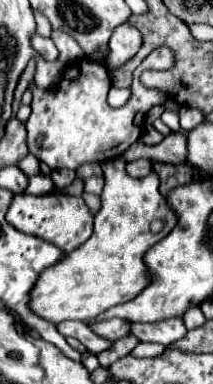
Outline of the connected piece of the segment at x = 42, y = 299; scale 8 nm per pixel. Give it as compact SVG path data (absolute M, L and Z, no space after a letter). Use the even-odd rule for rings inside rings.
M122 157L102 163L102 169L106 183L100 195L102 209L94 217L92 237L44 269L30 291L30 309L54 325L62 321L88 323L106 309L134 299L148 283L146 265L142 261L144 253L178 223L176 211L170 209L168 199L158 191L160 177L156 171L142 179L132 179L126 173ZM154 221L164 223L162 231L152 229Z

